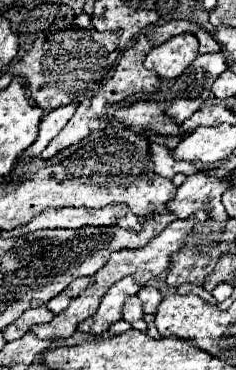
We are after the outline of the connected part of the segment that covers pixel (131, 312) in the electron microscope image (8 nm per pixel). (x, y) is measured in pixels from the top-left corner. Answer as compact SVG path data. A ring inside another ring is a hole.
M139 297L129 299L129 301L125 303L125 309L123 309L123 319L125 319L127 323L131 323L131 327L133 327L133 329L139 329L139 331L147 333L147 323L145 323L143 315L143 307L141 307Z

